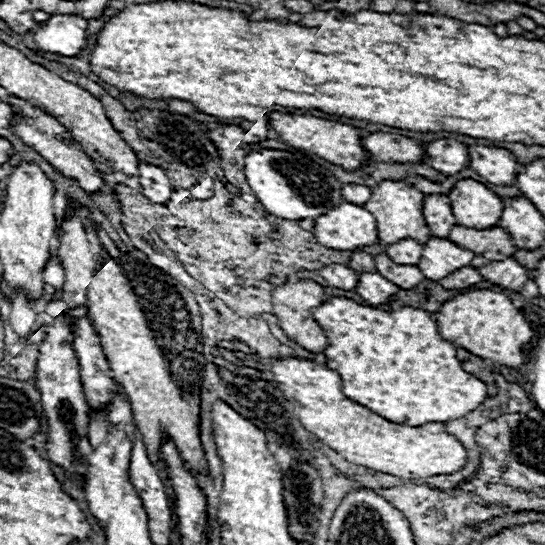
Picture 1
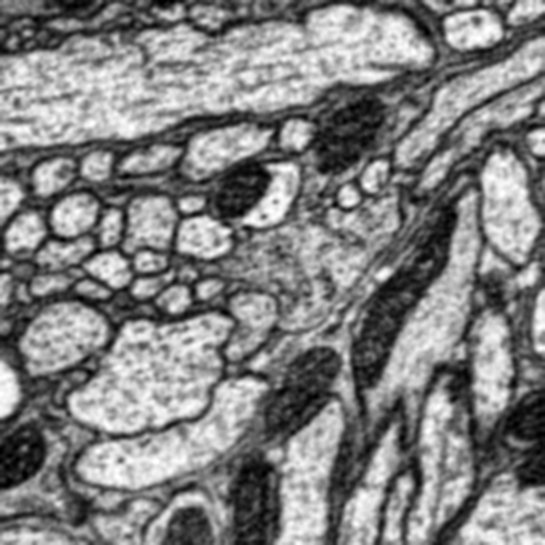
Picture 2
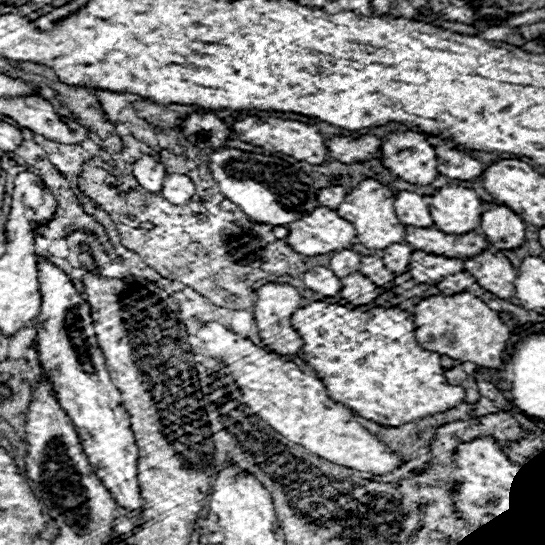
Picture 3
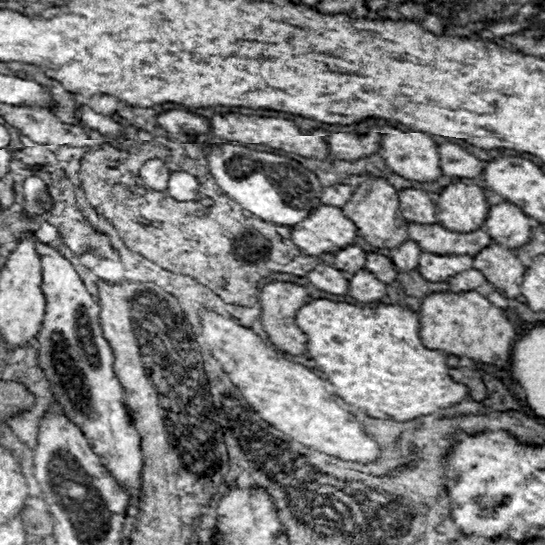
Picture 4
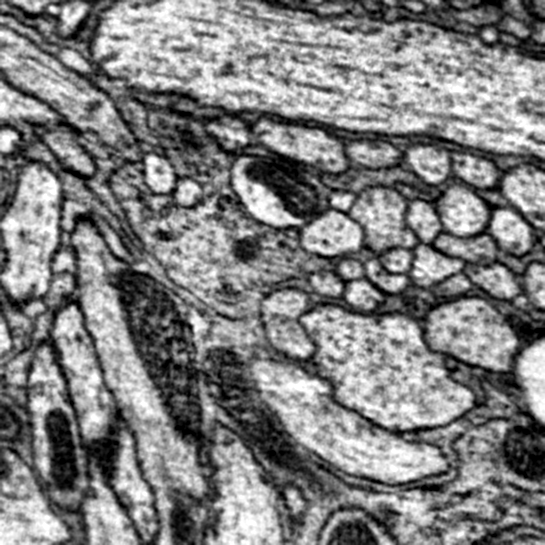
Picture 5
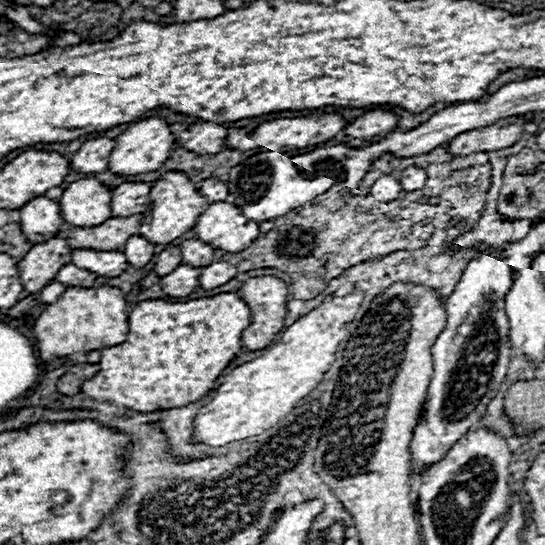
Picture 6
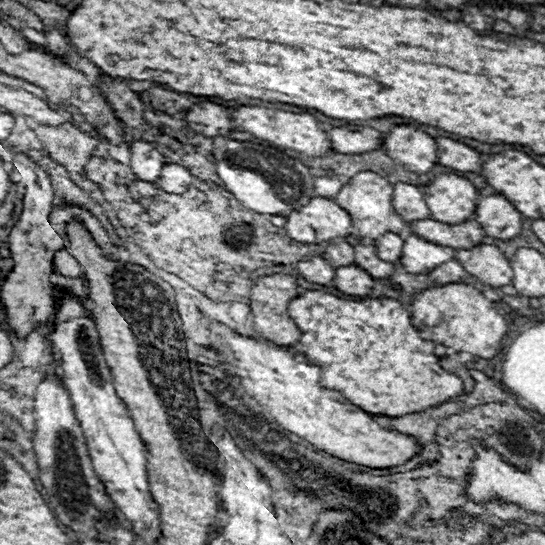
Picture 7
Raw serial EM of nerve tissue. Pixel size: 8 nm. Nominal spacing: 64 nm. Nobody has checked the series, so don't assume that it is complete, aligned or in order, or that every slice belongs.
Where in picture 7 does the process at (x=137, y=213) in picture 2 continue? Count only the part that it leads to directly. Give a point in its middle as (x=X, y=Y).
(x=369, y=198)

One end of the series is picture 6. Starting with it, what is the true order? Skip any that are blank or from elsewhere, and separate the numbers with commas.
6, 4, 3, 7, 5, 1, 2

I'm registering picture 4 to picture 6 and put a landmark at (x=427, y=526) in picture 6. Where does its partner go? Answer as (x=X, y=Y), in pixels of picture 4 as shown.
(x=116, y=530)

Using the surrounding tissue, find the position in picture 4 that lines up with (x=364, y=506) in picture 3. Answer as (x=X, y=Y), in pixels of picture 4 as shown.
(x=373, y=506)

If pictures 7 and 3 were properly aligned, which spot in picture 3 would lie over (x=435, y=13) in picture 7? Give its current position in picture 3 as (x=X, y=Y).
(x=443, y=25)

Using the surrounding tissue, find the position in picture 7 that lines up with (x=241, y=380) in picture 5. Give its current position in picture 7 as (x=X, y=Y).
(x=233, y=368)

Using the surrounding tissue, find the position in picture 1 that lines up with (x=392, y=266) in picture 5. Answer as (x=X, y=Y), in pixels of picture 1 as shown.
(x=401, y=257)

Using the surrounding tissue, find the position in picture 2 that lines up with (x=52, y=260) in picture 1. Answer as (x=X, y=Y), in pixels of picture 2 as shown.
(x=483, y=251)

